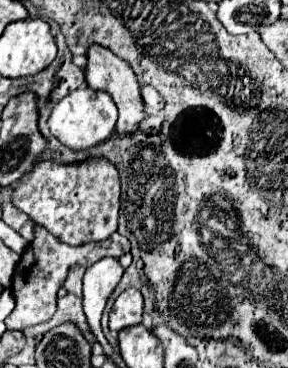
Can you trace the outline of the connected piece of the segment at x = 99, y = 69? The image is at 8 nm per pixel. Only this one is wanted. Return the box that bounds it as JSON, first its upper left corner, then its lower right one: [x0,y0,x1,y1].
[85,45,145,133]

